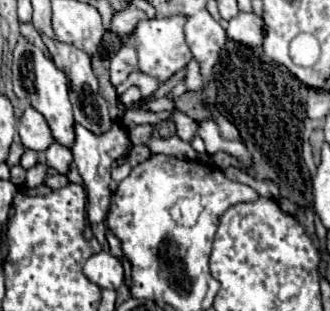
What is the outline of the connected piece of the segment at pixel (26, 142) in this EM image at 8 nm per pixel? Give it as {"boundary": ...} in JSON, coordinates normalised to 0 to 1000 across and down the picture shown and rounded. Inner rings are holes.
{"boundary":[[[82,344],[58,383],[58,441],[70,473],[100,486],[136,486],[167,453],[136,376],[100,344]]]}

